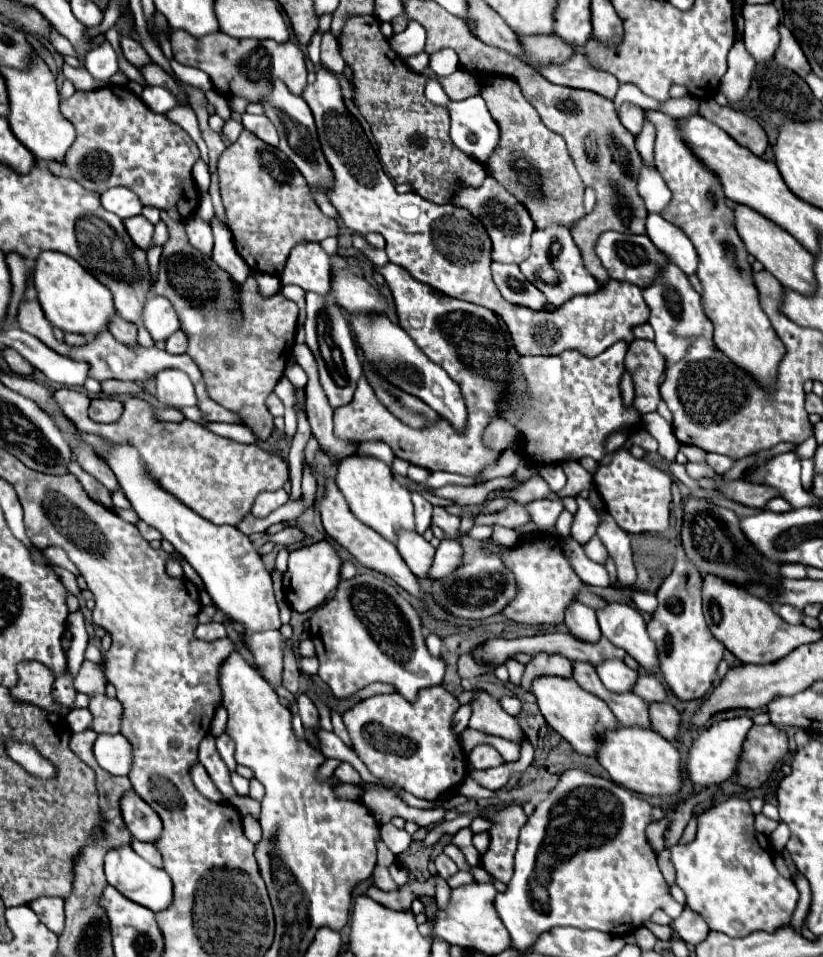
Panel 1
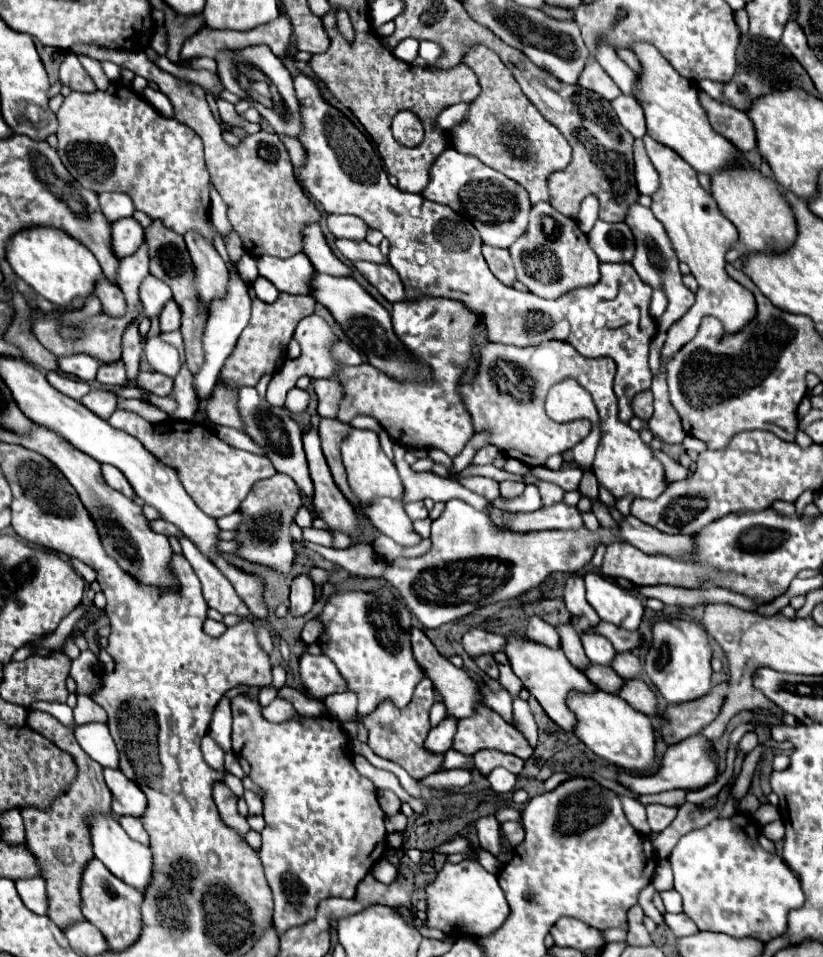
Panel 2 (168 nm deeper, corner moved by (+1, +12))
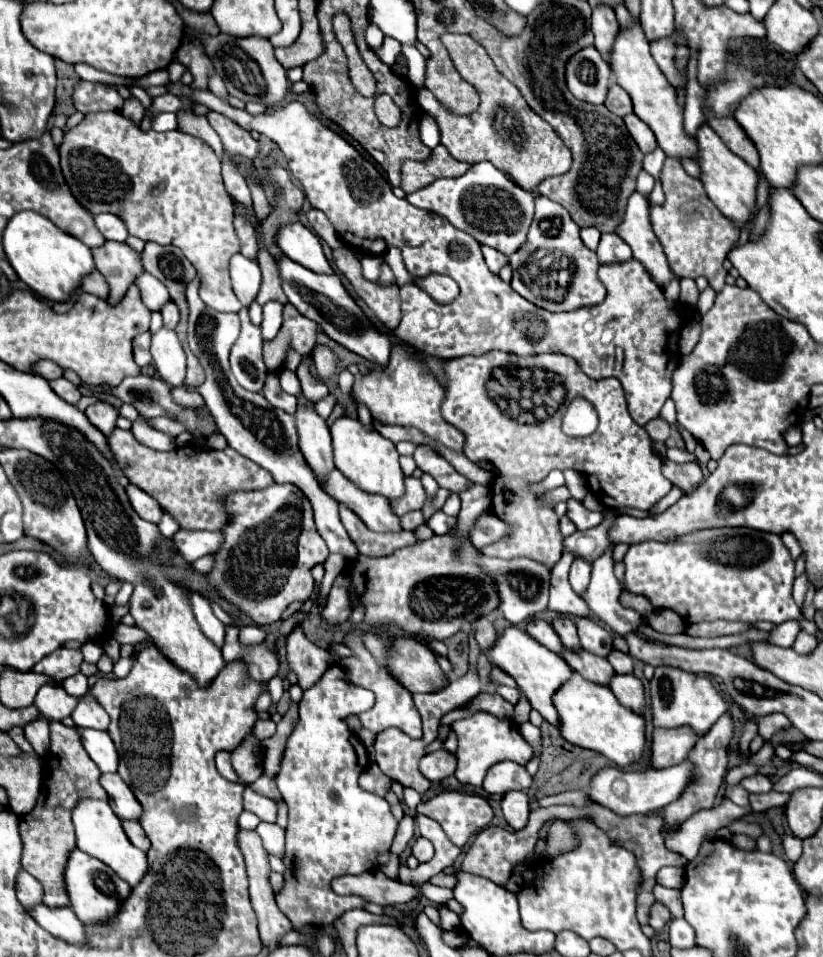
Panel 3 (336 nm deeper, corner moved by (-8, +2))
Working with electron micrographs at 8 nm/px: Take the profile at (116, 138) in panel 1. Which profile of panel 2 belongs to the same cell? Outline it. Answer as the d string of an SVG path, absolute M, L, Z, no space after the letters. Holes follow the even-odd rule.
M111 82L107 90L95 90L95 92L71 92L65 100L63 100L63 106L59 108L57 112L57 118L59 118L59 130L57 130L57 138L59 138L59 146L57 146L57 152L59 152L59 158L61 162L65 164L65 168L69 170L69 174L79 182L83 184L85 188L101 194L101 192L107 192L107 190L117 190L117 192L125 192L133 198L133 204L135 204L135 210L143 210L145 214L149 214L153 220L163 220L163 224L179 234L185 234L187 230L197 230L201 232L205 238L213 238L211 230L209 230L209 172L207 172L207 166L205 166L205 160L203 160L203 142L199 140L199 136L195 136L195 132L191 128L187 128L185 124L181 124L179 120L175 118L163 118L143 96L139 96L129 84L123 84L123 82Z

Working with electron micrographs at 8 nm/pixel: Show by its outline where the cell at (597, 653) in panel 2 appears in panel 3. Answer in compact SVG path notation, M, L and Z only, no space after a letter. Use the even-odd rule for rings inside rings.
M576 618L576 628L578 628L580 646L584 650L602 658L608 656L608 652L612 650L612 634L606 628L588 618Z

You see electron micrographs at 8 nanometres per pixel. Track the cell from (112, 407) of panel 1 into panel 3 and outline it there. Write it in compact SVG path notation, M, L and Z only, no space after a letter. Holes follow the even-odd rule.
M96 402L96 404L90 404L86 410L84 410L88 422L98 428L104 436L108 436L112 432L112 428L116 428L116 418L118 418L118 410L106 402Z

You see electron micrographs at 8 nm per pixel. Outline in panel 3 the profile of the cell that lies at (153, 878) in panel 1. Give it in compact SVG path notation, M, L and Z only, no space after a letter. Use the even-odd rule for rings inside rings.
M80 800L72 810L72 822L76 828L76 846L80 850L84 850L86 854L108 864L130 886L136 886L144 878L144 874L148 870L146 854L142 850L138 850L136 846L132 846L132 842L128 840L128 836L122 830L120 818L112 812L108 802L104 802L104 800Z

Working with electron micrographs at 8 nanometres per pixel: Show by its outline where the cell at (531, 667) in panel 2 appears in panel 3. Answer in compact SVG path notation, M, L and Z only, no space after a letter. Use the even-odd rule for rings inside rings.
M508 626L498 636L498 640L494 642L494 646L486 652L486 656L488 656L488 660L494 666L498 666L500 670L504 670L508 676L514 678L514 682L518 684L518 688L528 698L530 706L534 710L538 710L544 716L544 720L548 720L550 724L558 726L558 714L556 714L556 708L552 704L552 694L572 676L572 668L568 668L568 664L564 662L564 658L560 658L560 654L550 652L548 648L540 646L524 630L520 630L516 626Z

